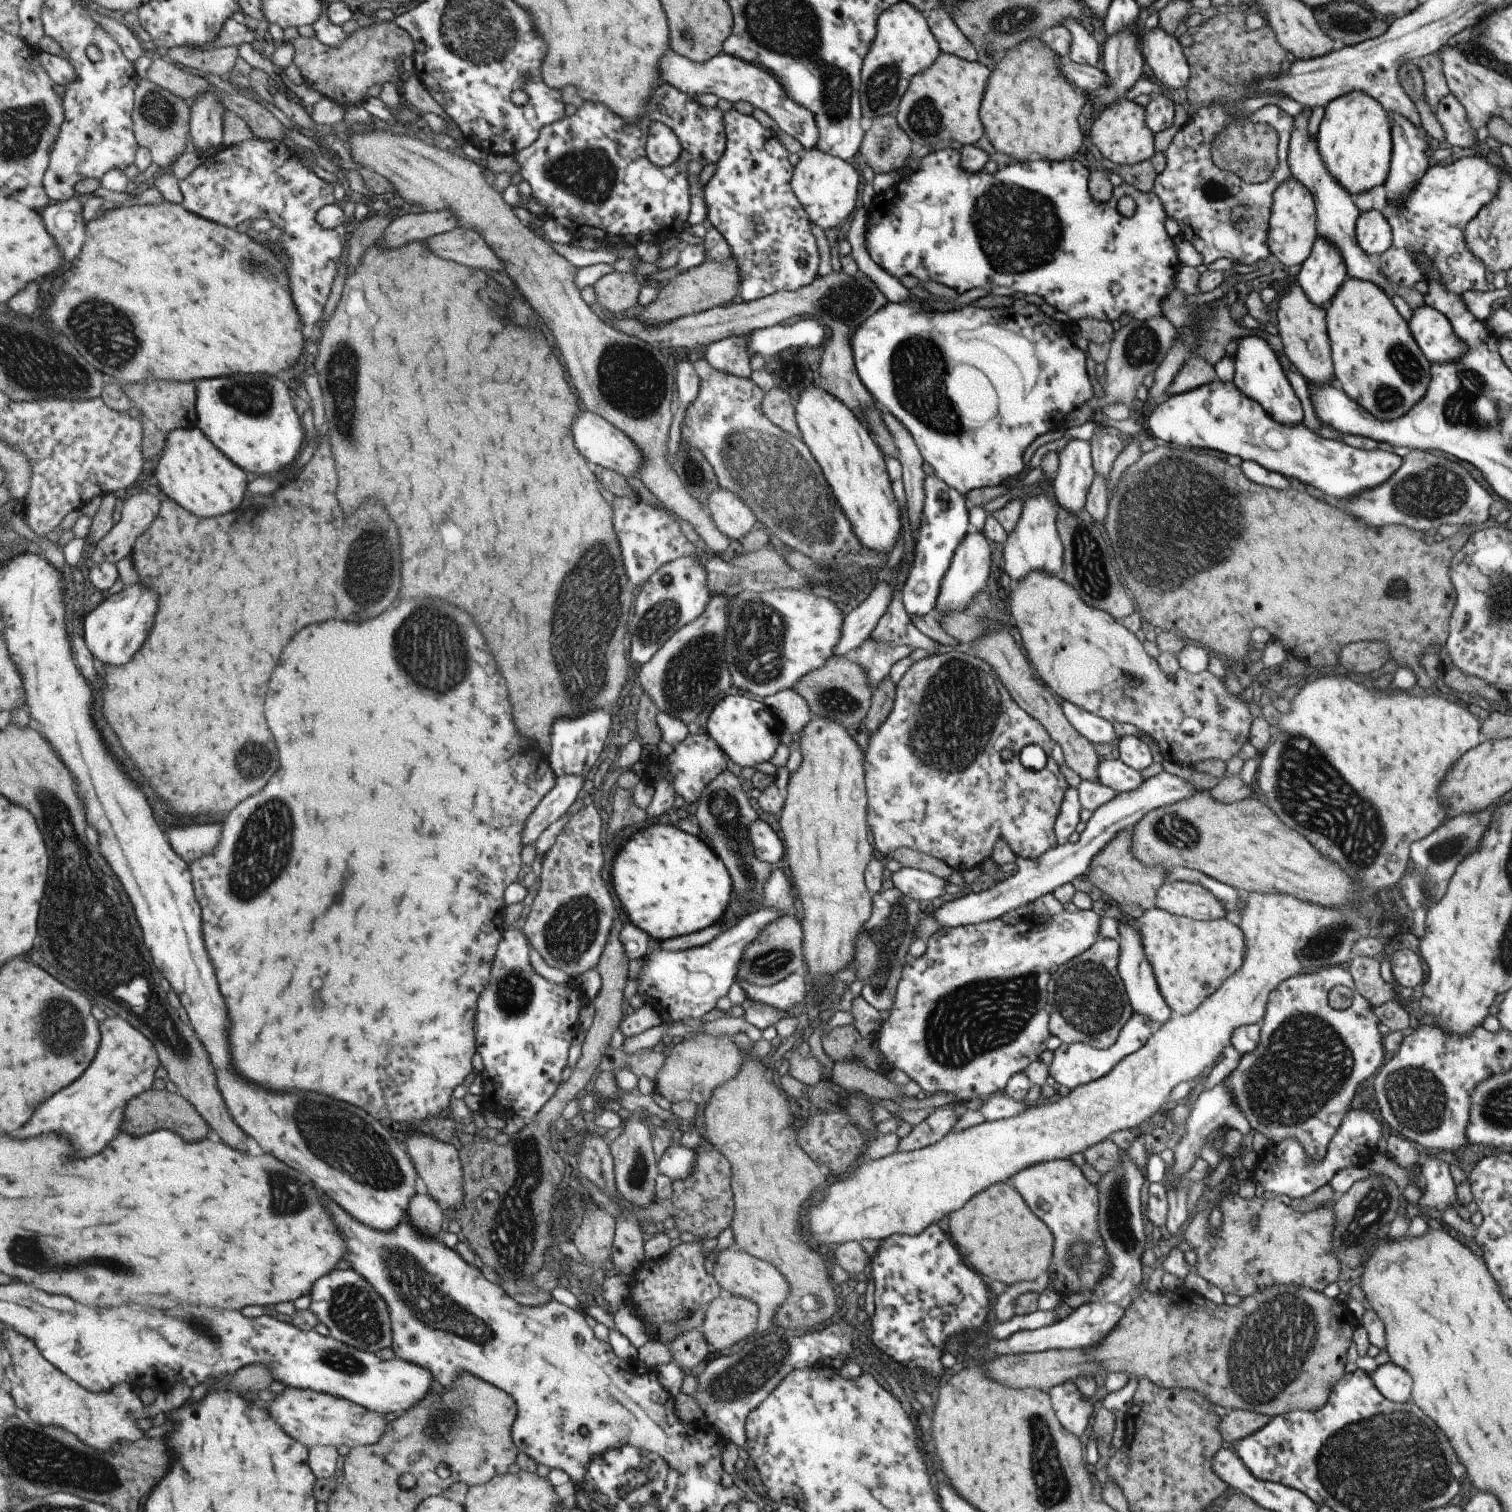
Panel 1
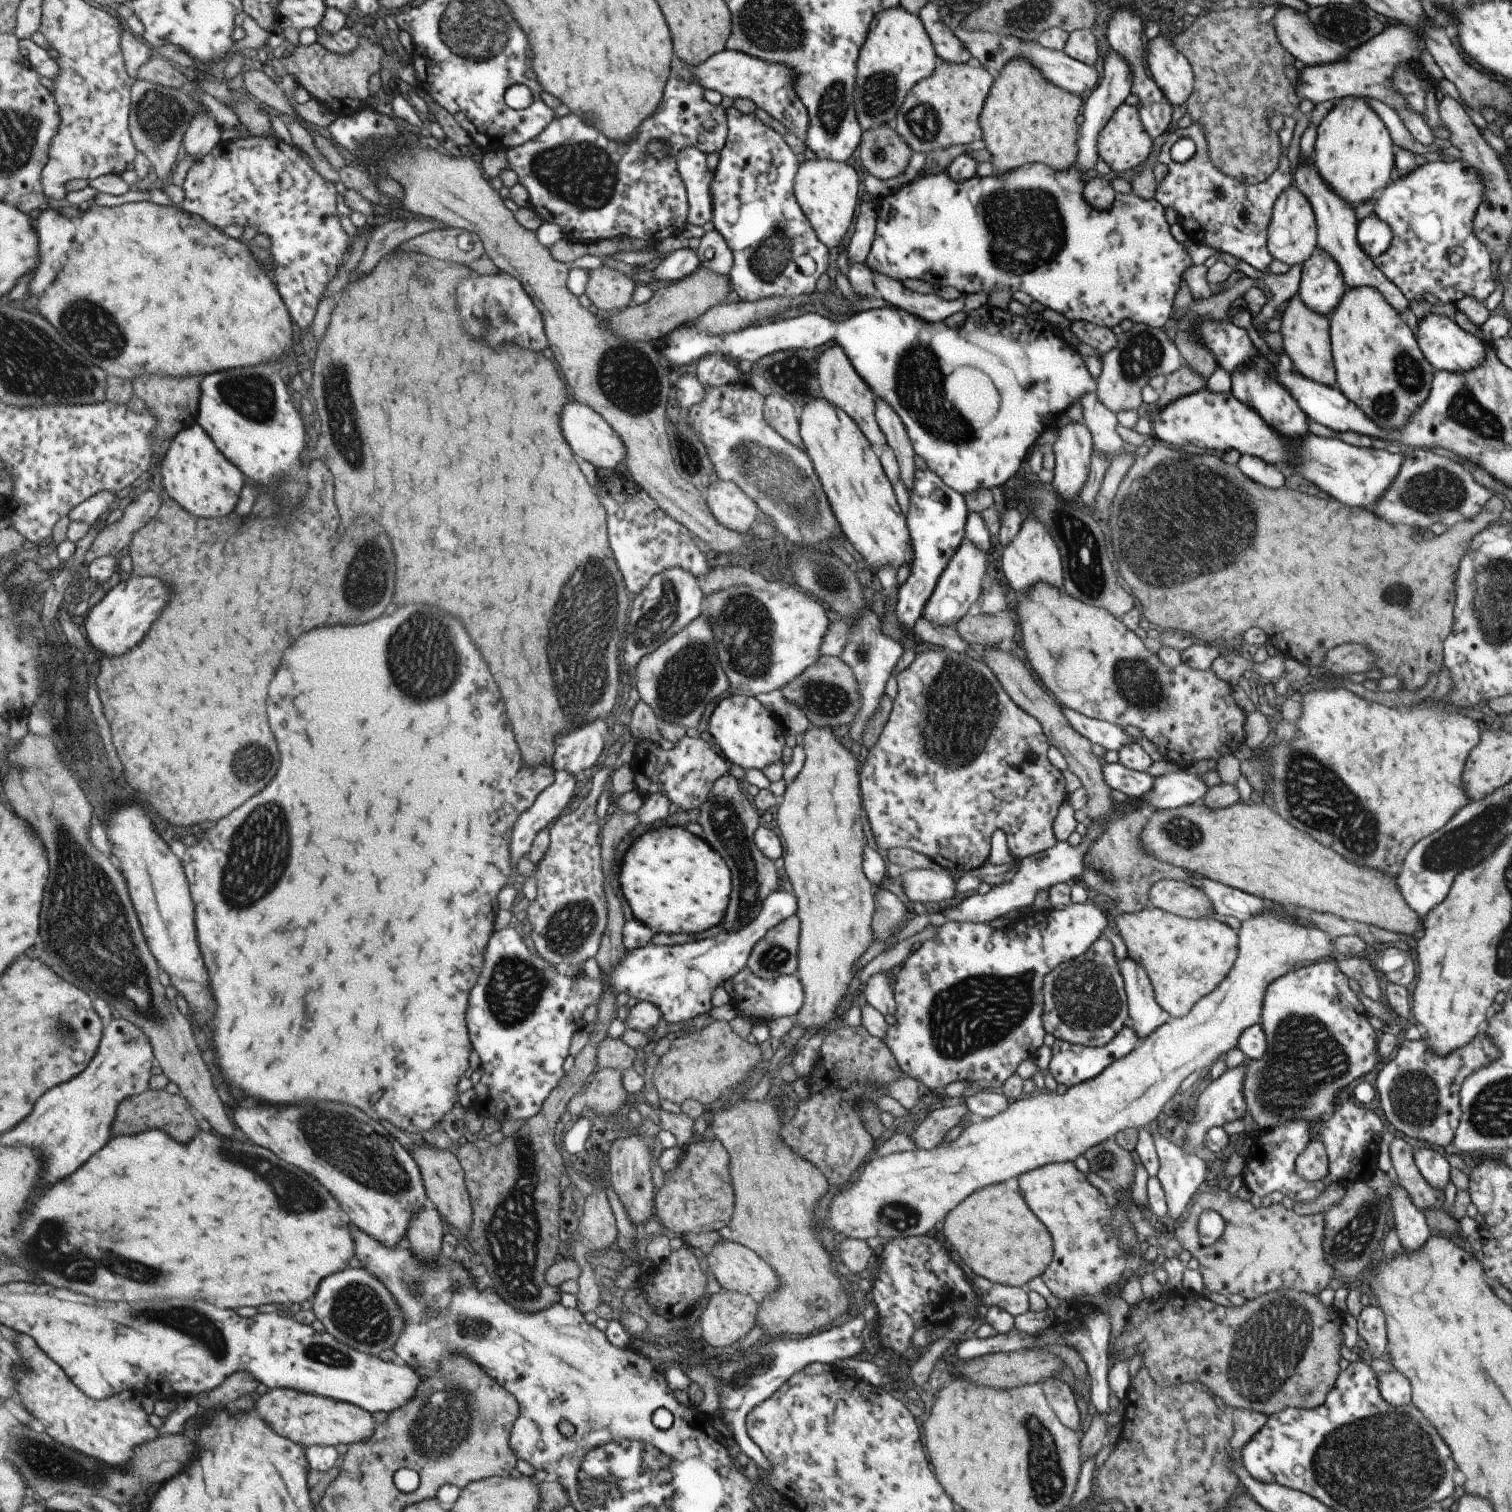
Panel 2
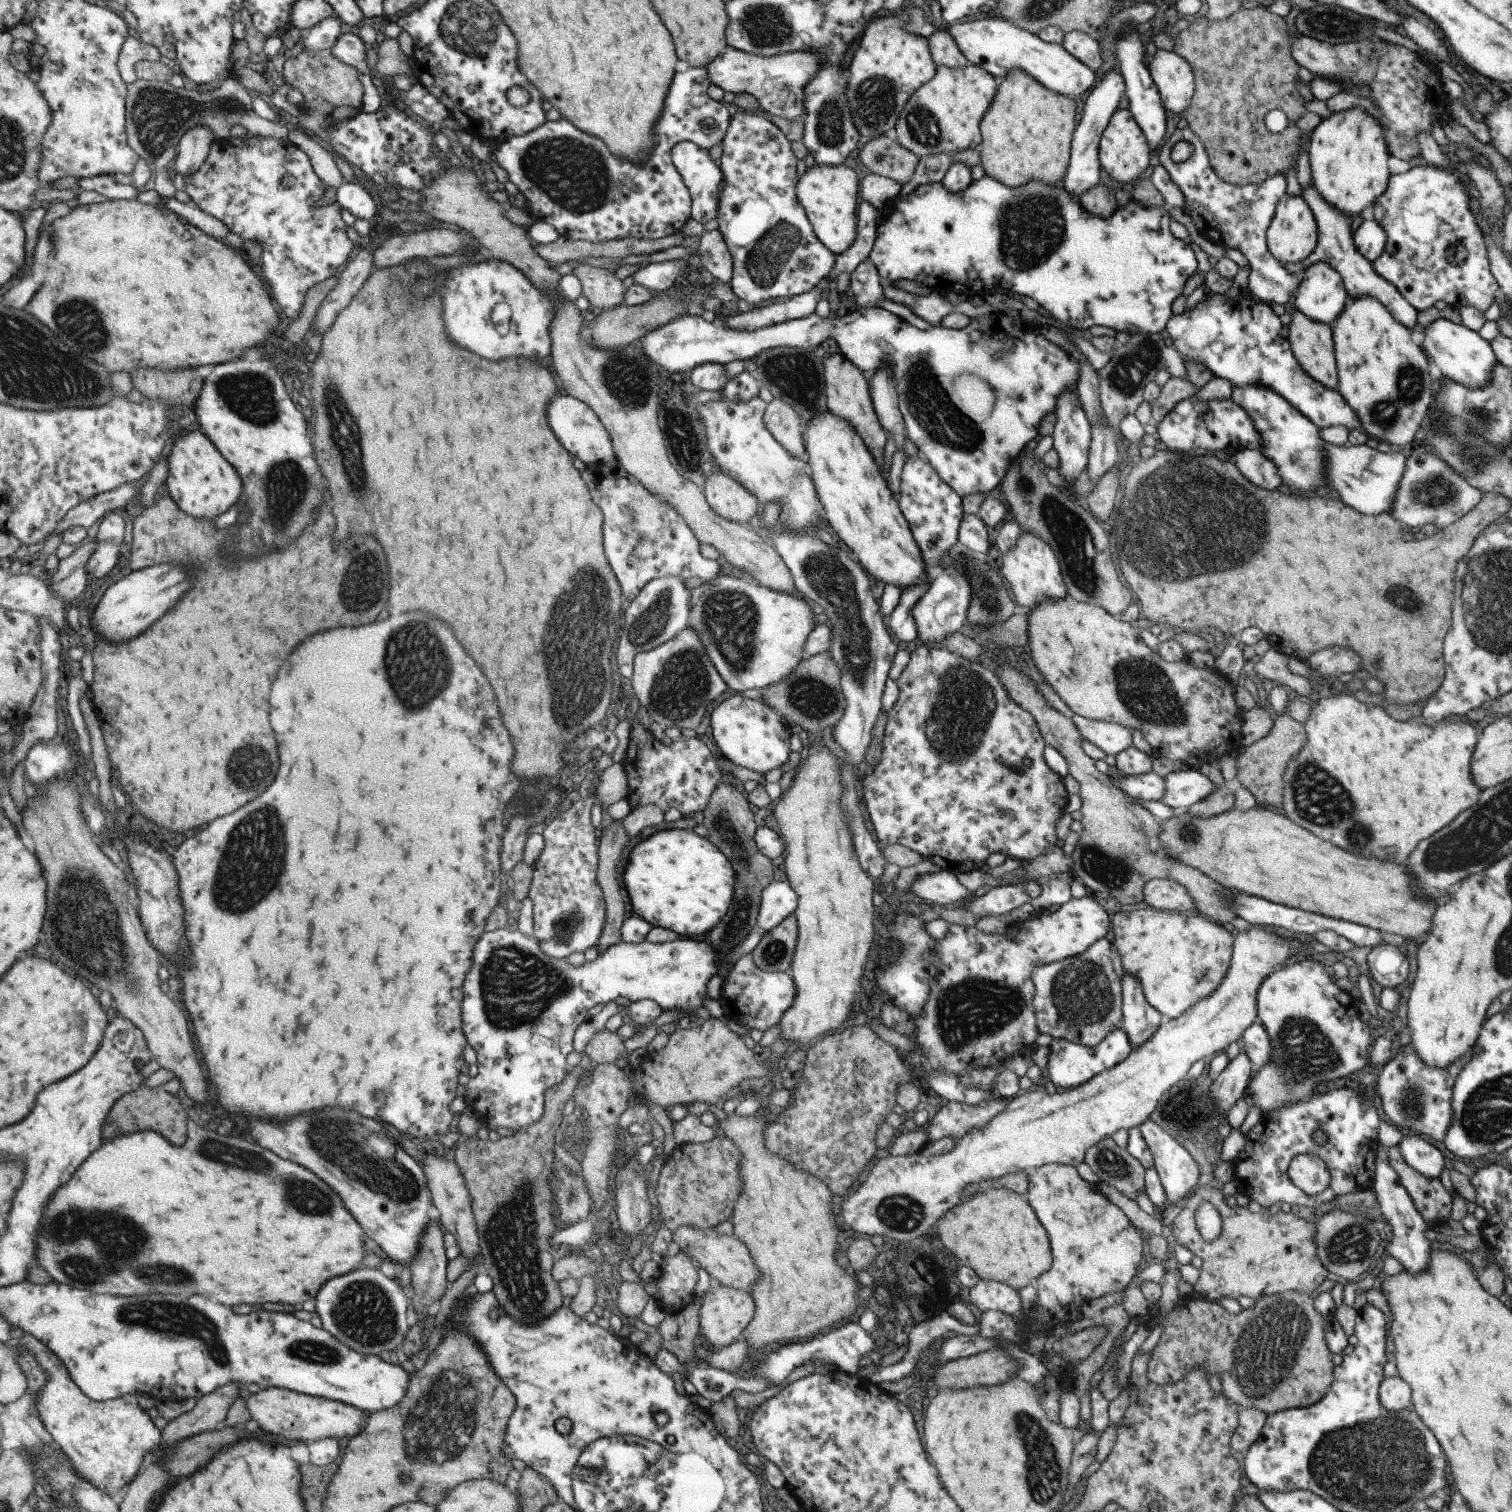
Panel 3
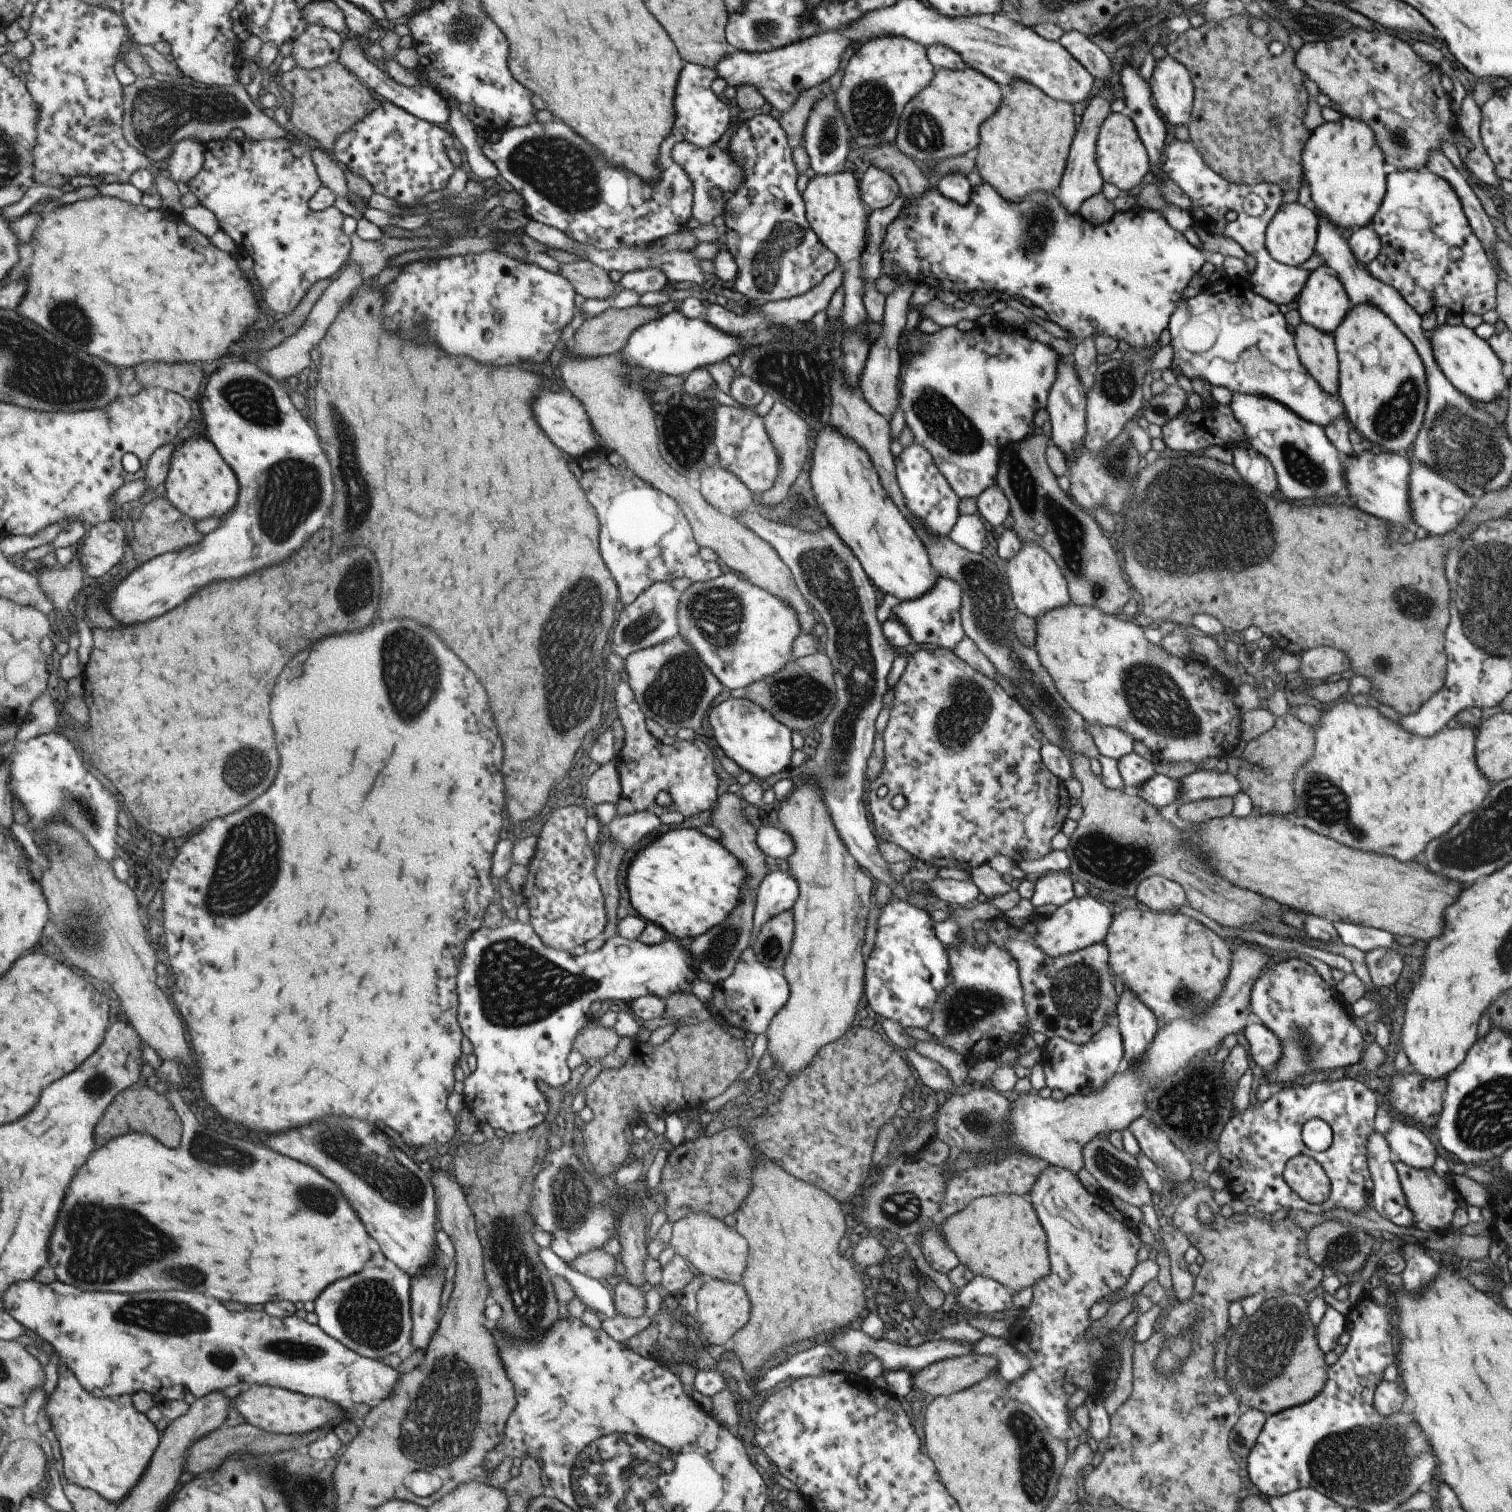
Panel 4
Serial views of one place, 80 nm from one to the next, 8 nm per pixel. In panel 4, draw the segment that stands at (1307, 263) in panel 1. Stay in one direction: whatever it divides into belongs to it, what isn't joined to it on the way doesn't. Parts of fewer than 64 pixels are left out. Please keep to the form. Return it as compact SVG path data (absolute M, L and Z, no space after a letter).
M1325 264L1309 273L1295 299L1300 320L1329 334L1351 307L1343 285Z

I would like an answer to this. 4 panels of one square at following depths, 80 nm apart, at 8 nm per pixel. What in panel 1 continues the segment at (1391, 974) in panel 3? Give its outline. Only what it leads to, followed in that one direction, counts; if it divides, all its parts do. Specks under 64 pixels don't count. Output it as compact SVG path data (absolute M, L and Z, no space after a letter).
M1396 946L1388 951L1391 954L1391 972L1394 982L1399 987L1422 984L1425 979L1425 972L1421 968L1422 963L1419 956L1409 949L1397 950Z

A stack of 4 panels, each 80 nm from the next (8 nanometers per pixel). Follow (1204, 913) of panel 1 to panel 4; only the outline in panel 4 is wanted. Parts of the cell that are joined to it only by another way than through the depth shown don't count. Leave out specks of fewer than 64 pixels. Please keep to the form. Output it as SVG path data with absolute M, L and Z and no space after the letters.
M1153 875L1138 883L1134 897L1139 905L1145 905L1153 912L1176 911L1186 904L1183 889L1176 882Z

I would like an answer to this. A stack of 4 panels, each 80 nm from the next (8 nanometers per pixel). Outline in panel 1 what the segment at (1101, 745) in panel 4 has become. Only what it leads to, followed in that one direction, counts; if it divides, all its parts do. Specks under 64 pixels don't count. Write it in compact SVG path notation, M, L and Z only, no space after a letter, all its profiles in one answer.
M1061 701L1060 707L1069 724L1094 746L1110 743L1118 738L1108 720L1087 712L1083 707L1079 708L1069 701Z

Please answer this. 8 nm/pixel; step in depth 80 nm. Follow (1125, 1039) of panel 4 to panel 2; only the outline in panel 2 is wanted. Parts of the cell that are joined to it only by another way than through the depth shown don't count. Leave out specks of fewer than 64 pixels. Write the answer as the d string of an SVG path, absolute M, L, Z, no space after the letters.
M1131 957L1118 963L1128 1008L1127 1023L1141 1040L1170 1018L1157 1004L1152 986L1143 967Z

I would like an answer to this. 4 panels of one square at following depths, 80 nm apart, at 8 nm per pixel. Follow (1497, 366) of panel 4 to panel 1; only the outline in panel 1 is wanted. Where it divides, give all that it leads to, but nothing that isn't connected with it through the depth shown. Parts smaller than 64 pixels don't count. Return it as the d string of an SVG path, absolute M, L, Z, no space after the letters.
M1430 306L1413 309L1406 323L1430 364L1454 361L1465 352L1465 345L1453 334L1446 316Z

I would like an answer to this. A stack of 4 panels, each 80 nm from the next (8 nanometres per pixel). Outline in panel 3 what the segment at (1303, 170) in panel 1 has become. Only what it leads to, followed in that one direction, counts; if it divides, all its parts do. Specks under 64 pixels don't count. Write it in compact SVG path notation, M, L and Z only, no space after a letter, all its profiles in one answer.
M1313 185L1303 188L1299 195L1305 204L1309 207L1316 224L1316 245L1313 252L1305 258L1304 262L1313 264L1317 261L1323 261L1330 264L1341 277L1344 289L1351 299L1358 299L1363 295L1369 295L1378 300L1385 307L1389 314L1410 332L1417 323L1415 316L1417 311L1401 296L1401 293L1382 276L1379 276L1372 267L1372 261L1368 261L1364 256L1359 254L1355 248L1352 239L1352 231L1349 229L1351 217L1344 215L1341 211L1336 211L1329 203L1326 203L1316 192Z

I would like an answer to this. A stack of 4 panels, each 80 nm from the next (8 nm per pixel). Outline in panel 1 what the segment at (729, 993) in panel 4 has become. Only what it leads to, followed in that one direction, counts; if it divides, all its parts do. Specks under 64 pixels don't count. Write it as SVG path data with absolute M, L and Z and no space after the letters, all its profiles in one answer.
M801 972L788 974L783 980L766 987L747 983L740 983L739 986L745 991L745 998L763 1002L763 1004L781 1010L785 1010L805 998L805 982Z

